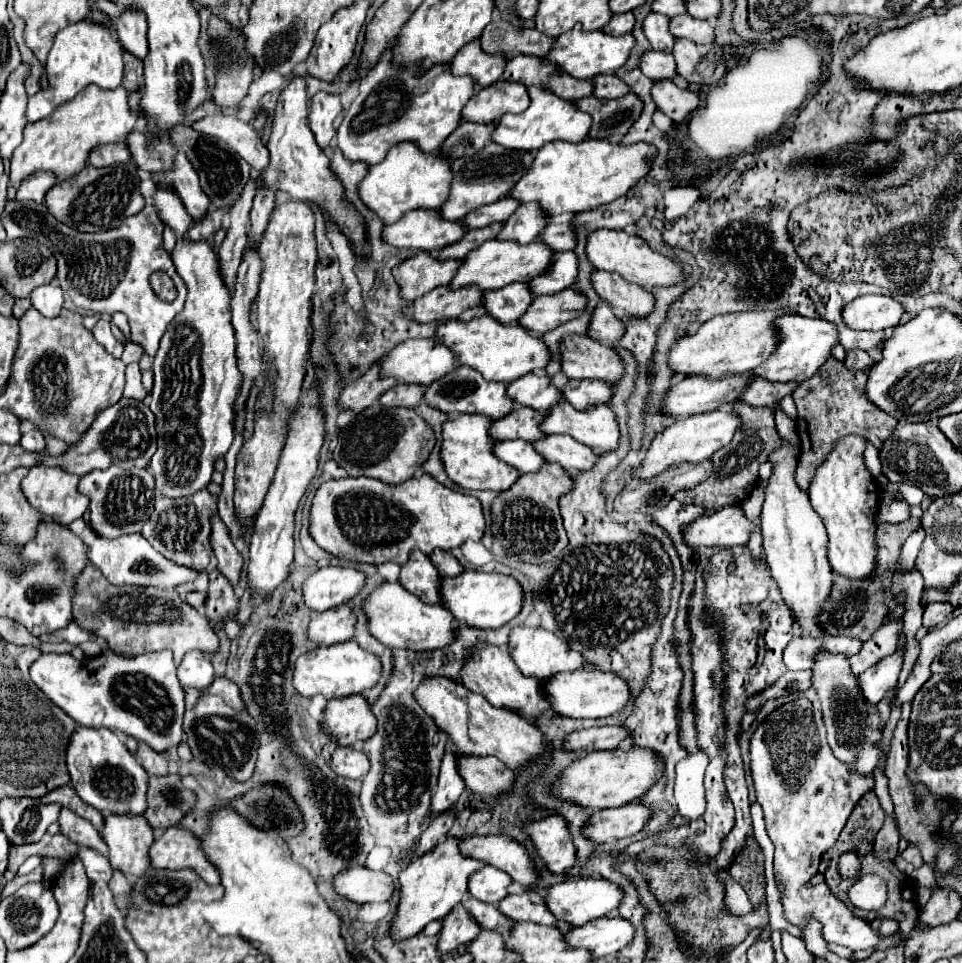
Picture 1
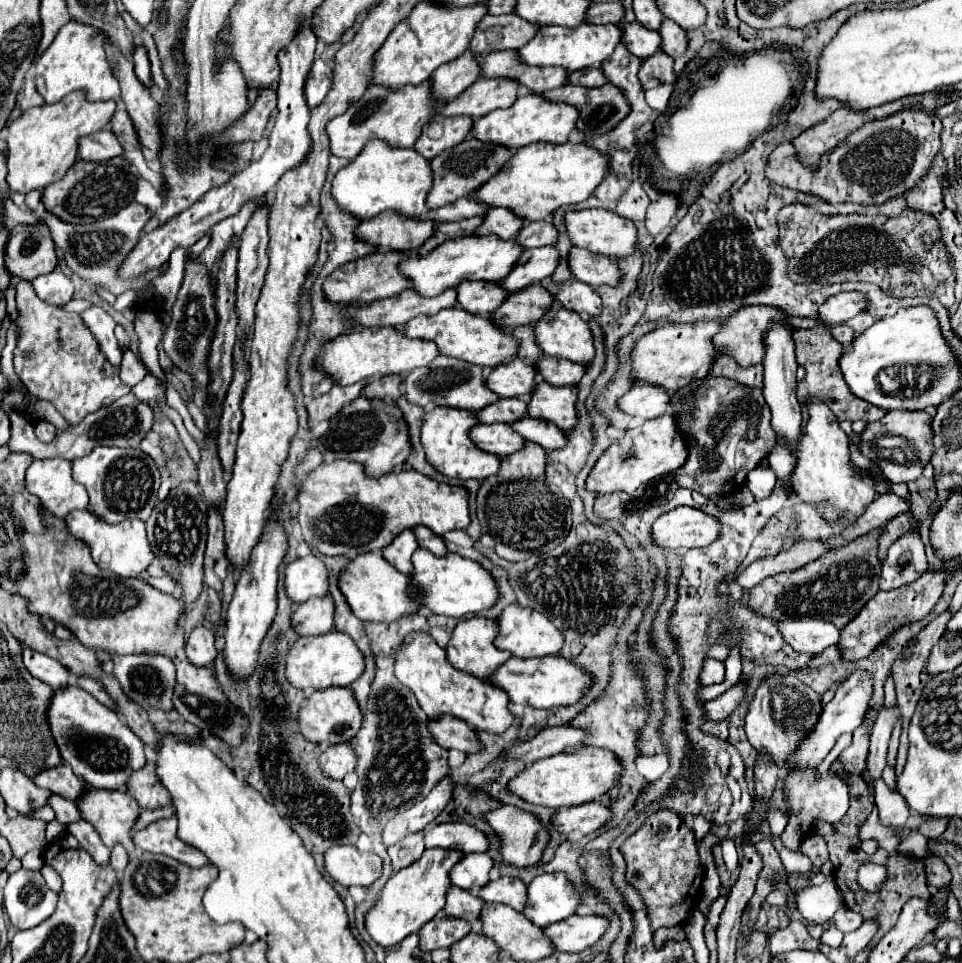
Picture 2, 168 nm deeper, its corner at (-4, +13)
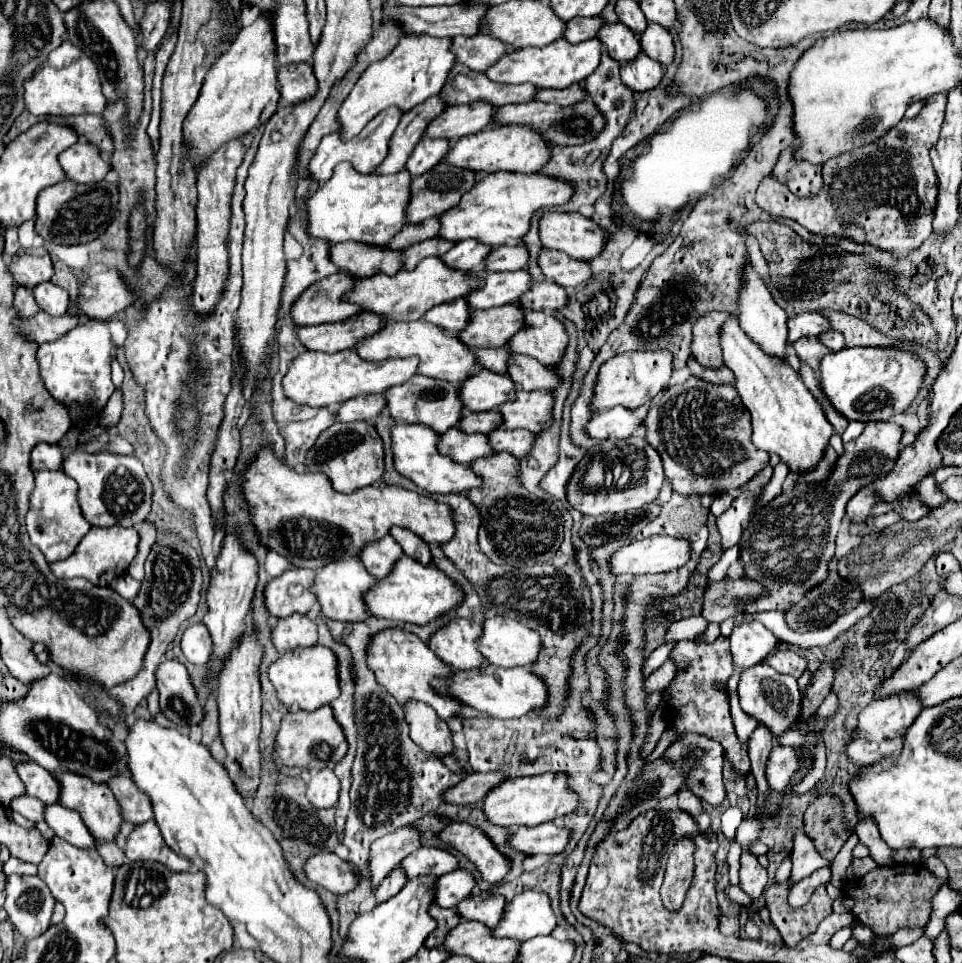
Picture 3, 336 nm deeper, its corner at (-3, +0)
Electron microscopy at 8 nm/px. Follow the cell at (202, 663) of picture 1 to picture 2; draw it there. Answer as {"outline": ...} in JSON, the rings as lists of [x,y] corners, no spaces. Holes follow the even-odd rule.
{"outline":[[[198,627],[190,633],[186,641],[186,657],[194,667],[206,667],[214,663],[216,659],[216,647],[214,647],[214,633],[206,627]]]}

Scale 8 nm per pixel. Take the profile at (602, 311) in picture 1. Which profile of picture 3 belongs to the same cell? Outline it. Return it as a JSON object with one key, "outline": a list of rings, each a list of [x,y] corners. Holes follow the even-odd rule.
{"outline":[[[543,280],[543,282],[535,282],[529,288],[529,292],[525,292],[525,296],[521,296],[519,306],[523,310],[541,310],[541,312],[555,314],[563,306],[567,306],[567,302],[569,302],[569,298],[565,294],[565,288],[561,288],[559,284],[553,284],[549,280]]]}

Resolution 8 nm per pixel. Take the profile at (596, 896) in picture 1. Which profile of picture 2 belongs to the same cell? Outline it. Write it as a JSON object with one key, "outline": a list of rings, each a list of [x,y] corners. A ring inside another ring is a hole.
{"outline":[[[542,873],[528,885],[524,915],[538,927],[546,927],[574,915],[580,903],[582,895],[568,881],[566,873]]]}

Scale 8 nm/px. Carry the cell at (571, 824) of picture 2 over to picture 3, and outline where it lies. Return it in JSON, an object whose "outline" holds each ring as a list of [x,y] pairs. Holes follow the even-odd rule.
{"outline":[[[545,822],[535,828],[521,826],[509,834],[509,846],[521,854],[559,854],[569,842],[569,830],[555,822]]]}

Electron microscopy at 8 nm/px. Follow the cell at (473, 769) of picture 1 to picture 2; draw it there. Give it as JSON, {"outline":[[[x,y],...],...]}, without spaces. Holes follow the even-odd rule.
{"outline":[[[442,715],[438,721],[430,719],[428,729],[434,735],[436,743],[442,745],[444,749],[458,749],[466,755],[480,753],[484,749],[478,735],[476,735],[476,731],[472,731],[466,725],[466,721],[462,721],[458,717]]]}

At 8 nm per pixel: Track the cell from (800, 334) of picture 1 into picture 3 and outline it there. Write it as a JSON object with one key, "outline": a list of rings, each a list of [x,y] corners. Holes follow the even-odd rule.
{"outline":[[[709,312],[697,320],[693,326],[693,344],[691,356],[697,358],[699,364],[709,368],[723,366],[721,348],[719,348],[719,328],[727,320],[727,312]]]}

